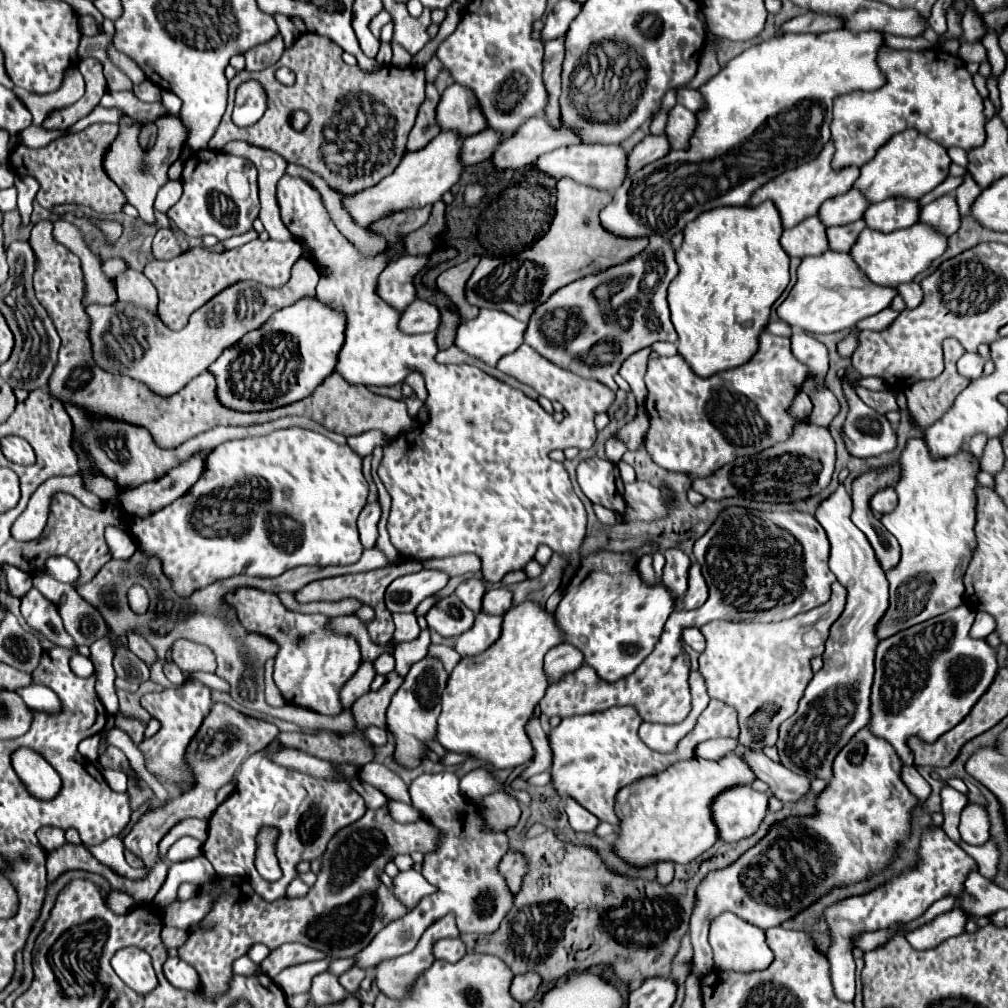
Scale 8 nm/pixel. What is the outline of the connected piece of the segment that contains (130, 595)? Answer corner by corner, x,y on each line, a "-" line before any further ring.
133,584
127,592
127,600
129,600
129,606
135,614
141,614
148,609
150,604
150,598
147,592
137,592
137,586

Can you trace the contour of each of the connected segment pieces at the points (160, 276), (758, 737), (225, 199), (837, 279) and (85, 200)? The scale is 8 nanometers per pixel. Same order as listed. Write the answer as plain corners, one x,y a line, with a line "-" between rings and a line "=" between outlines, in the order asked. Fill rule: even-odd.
251,240
245,246
227,250
227,252
209,252
205,248
191,248
181,256
161,262
153,260
145,266
145,276
153,282
159,292
161,308
163,308
163,322
171,330
181,330
187,326
189,316
205,302
209,302
219,290
231,286
239,280
255,280
263,282
265,286
277,288
289,280
293,262
302,255
299,242
292,240
275,242
275,240
=
835,582
831,590
831,598
803,614
797,614
793,618
781,620
781,622
771,622
771,624
761,624
761,622
709,622
701,626
701,632
705,636
707,648
699,656
699,672
705,678
705,686
711,698
721,700
729,706
733,706
739,712
739,726
741,726
741,738
739,744
745,746
751,752
761,752
765,746
775,746
777,736
779,736
779,726
785,722
789,716
795,714
797,704
805,692
805,686
813,678
811,670
811,658
823,654
823,644
829,636
829,628
833,622
843,614
845,610
845,596
847,590
-
807,634
817,634
817,644
813,646
807,642
=
201,150
187,158
183,168
183,196
181,200
169,210
169,218
183,230
187,236
205,236
213,234
219,240
231,238
235,234
243,234
253,228
253,220
259,214
259,196
257,196
257,170
255,166
239,156
227,156
217,150
-
231,170
245,170
251,184
251,194
247,200
235,200
227,186
227,174
=
827,250
821,256
801,260
797,268
797,284
783,300
777,314
793,328
813,334
831,334
845,328
853,328
861,318
873,316
883,308
889,308
895,296
897,288
873,284
859,270
857,262
851,258
849,252
=
91,124
81,132
53,140
45,148
31,150
25,146
17,146
11,152
11,162
15,160
15,154
23,156
27,174
35,176
41,184
41,190
37,192
37,202
41,206
79,204
79,206
93,208
95,212
117,214
127,204
127,198
103,168
103,158
109,146
113,144
113,140
117,138
117,134
119,134
117,124

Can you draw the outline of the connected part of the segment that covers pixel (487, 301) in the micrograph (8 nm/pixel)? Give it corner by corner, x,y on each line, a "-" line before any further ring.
561,178
557,182
557,214
555,220
549,228
549,232
537,240
531,248
523,250
521,254
515,254
513,258
491,258
485,256
481,258
479,266
475,268
473,276
467,282
467,302
479,306
479,308
495,308
495,310
505,310
507,314
511,314
517,320
529,322
529,316
533,314
533,310
537,306
541,306
555,290
559,290
561,286
573,282
575,278
583,278
585,274
597,274
601,270
607,270
609,266
617,264
617,262
627,262
629,258
633,258
633,254
639,254
641,250
645,250
645,246
649,244
647,236
641,238
623,238
623,236
615,236
609,230
605,230
601,226
599,220
599,212
611,202
611,194
605,190
597,190
585,184
579,184
571,178

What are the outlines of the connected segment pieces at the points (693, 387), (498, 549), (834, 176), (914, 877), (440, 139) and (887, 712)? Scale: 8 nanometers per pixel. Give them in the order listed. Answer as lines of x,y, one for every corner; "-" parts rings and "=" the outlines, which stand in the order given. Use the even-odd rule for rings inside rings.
771,332
761,334
759,350
747,364
711,378
699,378
693,374
679,354
671,358
649,360
645,382
649,388
647,414
651,418
651,428
645,436
645,448
659,466
671,472
679,472
689,478
707,478
725,464
733,462
733,458
757,454
777,442
789,440
793,426
797,424
789,414
789,408
807,378
815,376
793,356
789,338
781,338
=
285,174
277,184
277,200
281,220
285,222
293,238
309,248
317,264
321,276
317,284
317,296
323,302
331,304
335,310
347,314
347,338
338,356
335,372
339,372
351,384
365,386
393,386
403,382
405,376
409,376
413,370
421,370
425,376
429,390
429,398
425,402
429,408
429,422
407,434
397,436
385,448
385,456
379,466
379,478
393,498
387,528
397,552
409,560
445,558
469,552
481,558
481,574
487,582
499,582
507,572
523,570
525,564
535,556
537,546
541,544
547,544
555,552
569,556
569,564
577,566
581,562
581,554
577,550
585,536
587,514
583,502
573,492
567,470
563,468
563,464
553,462
549,458
549,452
569,446
581,450
591,448
597,436
593,418
597,412
605,412
609,408
615,392
607,386
603,388
597,380
587,380
565,368
555,366
531,346
523,344
513,354
501,358
497,368
533,386
547,400
561,402
567,416
563,418
563,422
555,422
551,416
547,416
543,408
539,408
539,402
527,398
521,390
493,378
477,366
437,364
433,360
433,350
437,350
435,334
403,334
399,330
401,312
377,296
377,278
391,262
391,250
385,248
373,256
359,254
357,248
347,242
347,238
335,228
321,200
321,194
301,178
=
827,142
817,158
813,158
811,162
805,162
793,170
785,170
777,178
769,180
765,186
761,186
759,190
753,192
753,196
749,198
749,202
745,206
757,206
765,200
771,200
775,204
779,216
781,216
783,228
793,228
797,222
801,222
801,218
809,218
809,216
817,214
819,206
825,200
845,194
847,190
853,188
855,180
859,178
859,170
855,166
849,166
845,170
833,170
831,168
831,158
833,158
834,152
833,144
=
929,826
919,842
919,864
911,870
893,876
887,884
875,888
873,892
861,896
849,896
839,900
823,910
823,920
829,926
831,946
827,958
831,962
831,980
837,998
853,1002
855,996
855,960
853,960
853,940
865,932
885,930
893,924
907,924
919,918
933,902
953,896
959,898
965,890
965,880
971,872
977,870
977,862
967,856
945,832
941,826
=
441,130
437,138
429,142
429,146
425,146
425,150
405,154
395,172
383,178
377,186
345,198
345,204
353,214
355,222
361,226
369,226
375,220
389,216
389,212
399,212
405,208
423,208
427,204
439,202
441,196
447,190
451,190
453,184
457,184
457,180
465,170
465,164
461,160
461,148
463,148
463,136
459,132
=
959,606
927,622
905,628
877,646
875,682
871,692
871,730
887,738
903,764
913,764
913,752
907,746
911,736
935,742
947,730
955,728
987,692
999,670
997,652
987,640
969,636
973,610

